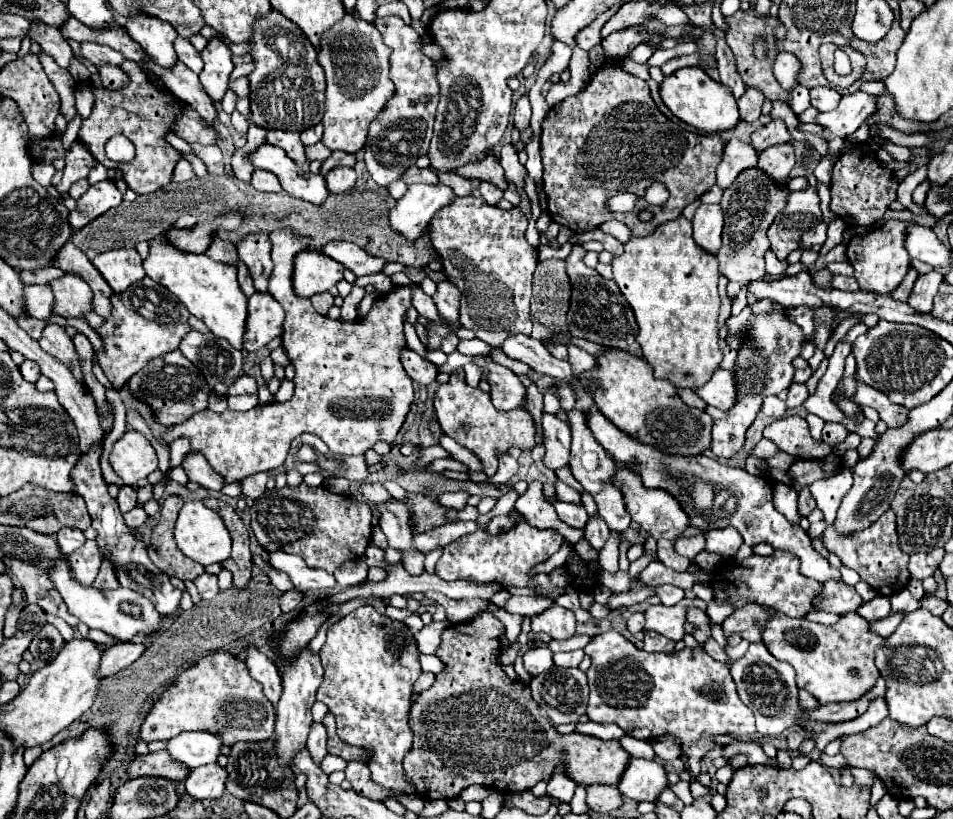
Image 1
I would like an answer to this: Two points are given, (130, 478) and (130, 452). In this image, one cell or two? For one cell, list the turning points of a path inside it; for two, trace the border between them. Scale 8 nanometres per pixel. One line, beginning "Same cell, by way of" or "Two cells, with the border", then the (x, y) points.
Same cell, by way of (122, 465)

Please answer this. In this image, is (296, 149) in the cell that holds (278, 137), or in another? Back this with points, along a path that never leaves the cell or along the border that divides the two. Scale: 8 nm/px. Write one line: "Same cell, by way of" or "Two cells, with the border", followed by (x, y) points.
Same cell, by way of (294, 141)

